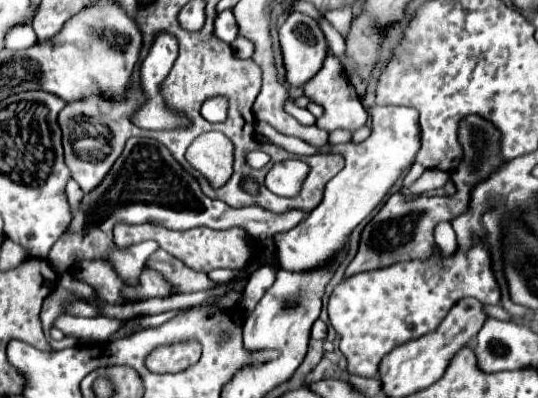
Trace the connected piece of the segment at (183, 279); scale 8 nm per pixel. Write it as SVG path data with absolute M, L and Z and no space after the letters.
M155 250L149 258L145 268L151 268L155 272L159 272L173 288L171 294L185 294L185 292L199 292L199 290L207 290L213 288L215 284L207 278L207 274L195 272L191 268L187 268L181 260L173 258L171 254L167 254L165 250Z

